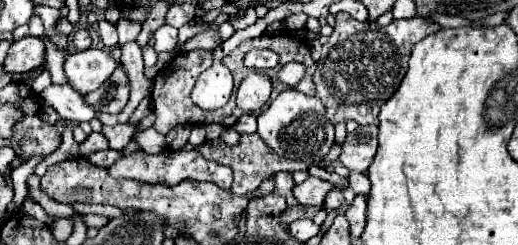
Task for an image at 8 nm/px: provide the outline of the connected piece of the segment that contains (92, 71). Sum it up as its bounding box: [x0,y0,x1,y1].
[64,47,118,95]

